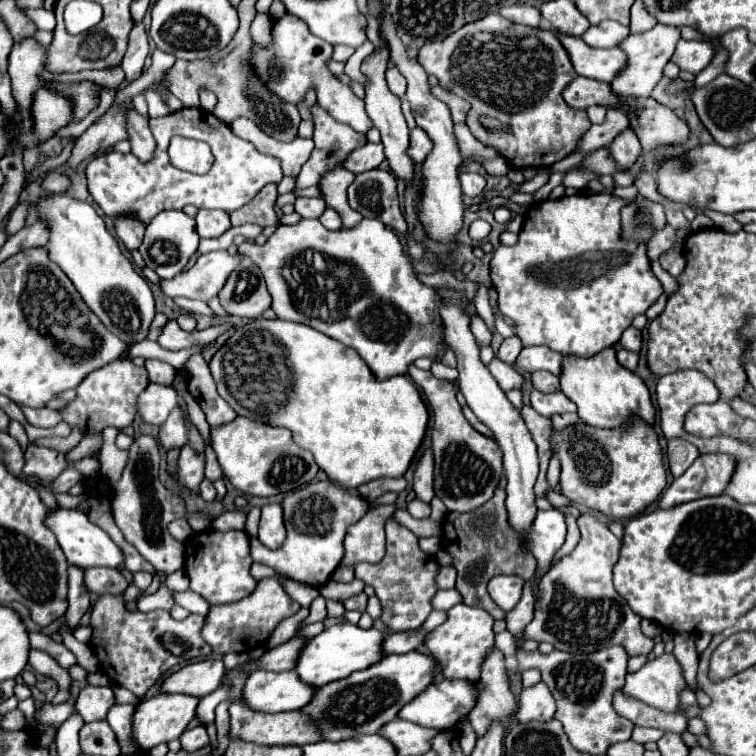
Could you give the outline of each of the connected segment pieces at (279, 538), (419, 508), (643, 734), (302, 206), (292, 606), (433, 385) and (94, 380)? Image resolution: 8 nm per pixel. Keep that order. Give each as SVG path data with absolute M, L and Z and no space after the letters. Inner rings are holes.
M268 503L268 505L262 507L262 519L260 519L258 539L268 549L278 549L282 545L282 541L286 539L282 505L280 503Z
M414 499L414 501L408 503L408 513L410 513L412 517L416 517L416 519L428 519L428 517L430 517L430 505Z
M634 727L632 739L640 745L646 745L648 741L658 741L664 735L662 729L650 729L650 727Z
M298 197L296 203L294 203L296 211L302 215L302 219L318 219L324 209L326 209L326 203L324 199L314 199L314 197Z
M264 577L258 581L254 593L250 593L248 597L236 603L212 605L202 627L202 639L212 647L212 653L216 655L242 653L242 641L248 641L248 637L270 637L270 633L276 627L276 621L296 613L298 609L300 605L286 593L282 579Z
M410 365L410 379L418 385L427 404L430 405L434 425L432 425L432 453L434 453L434 491L444 501L448 511L466 513L482 507L492 499L498 481L502 479L502 455L492 437L480 435L462 415L456 401L456 383L446 383L436 379L430 371L423 371Z
M120 357L90 375L84 377L84 381L76 387L76 399L70 401L66 407L58 409L62 415L62 421L70 427L80 429L84 437L102 433L104 427L128 427L132 425L136 417L136 401L138 395L148 387L150 379L144 367L138 367L132 363L130 357ZM126 421L126 423L120 423ZM130 421L130 423L128 423Z

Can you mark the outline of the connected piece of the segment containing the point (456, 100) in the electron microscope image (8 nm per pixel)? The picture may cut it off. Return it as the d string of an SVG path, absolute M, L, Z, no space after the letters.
M432 87L432 93L434 93L434 97L438 97L440 101L444 101L450 107L454 123L466 123L466 115L470 111L470 103L466 99L458 97L456 93L452 93L450 89L444 89L444 87Z

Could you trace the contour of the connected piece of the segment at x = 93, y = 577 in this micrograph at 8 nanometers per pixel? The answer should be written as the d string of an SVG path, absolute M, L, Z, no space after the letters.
M86 569L84 585L96 595L122 595L128 587L126 577L118 569Z

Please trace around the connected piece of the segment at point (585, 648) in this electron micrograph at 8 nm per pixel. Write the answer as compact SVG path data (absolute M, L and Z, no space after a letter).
M586 513L578 519L578 527L582 539L576 549L540 579L534 619L526 625L524 635L538 643L548 641L554 649L568 653L592 653L610 645L622 645L630 657L648 655L654 641L640 631L642 617L634 615L612 585L612 569L620 559L620 539Z

